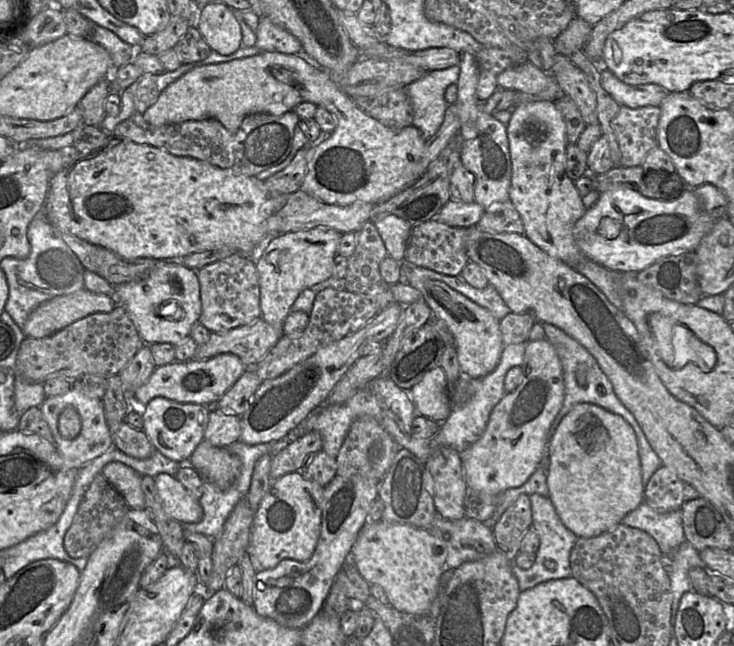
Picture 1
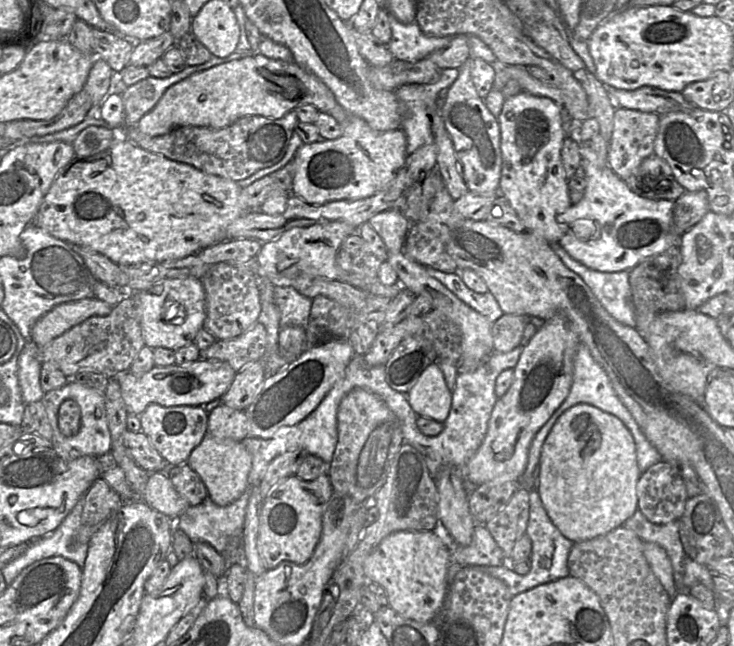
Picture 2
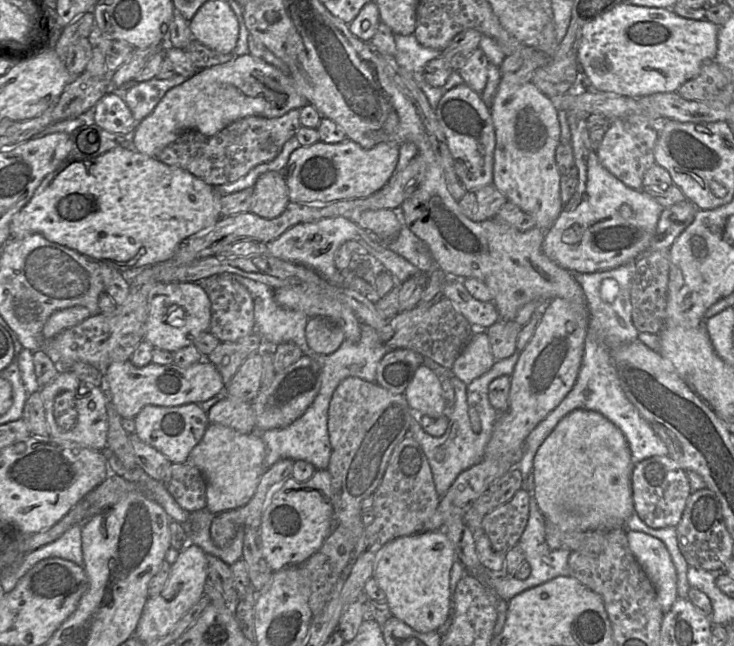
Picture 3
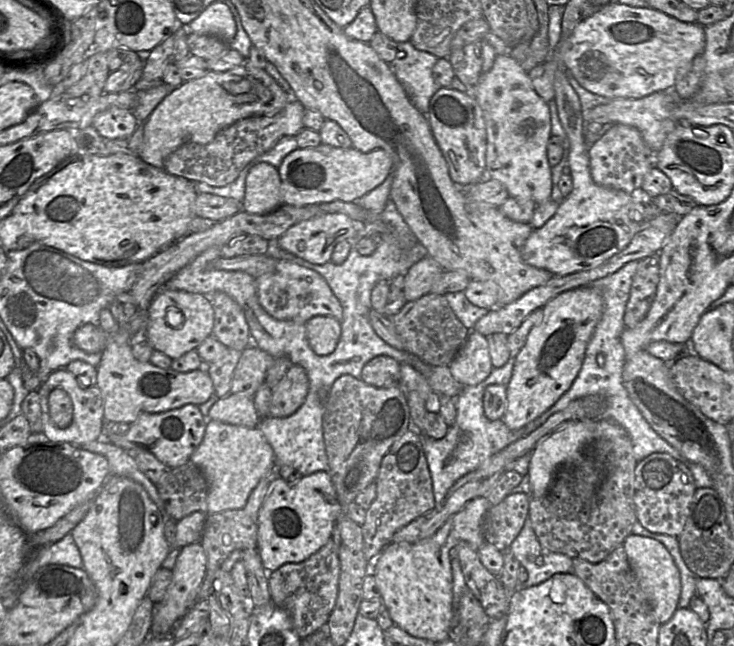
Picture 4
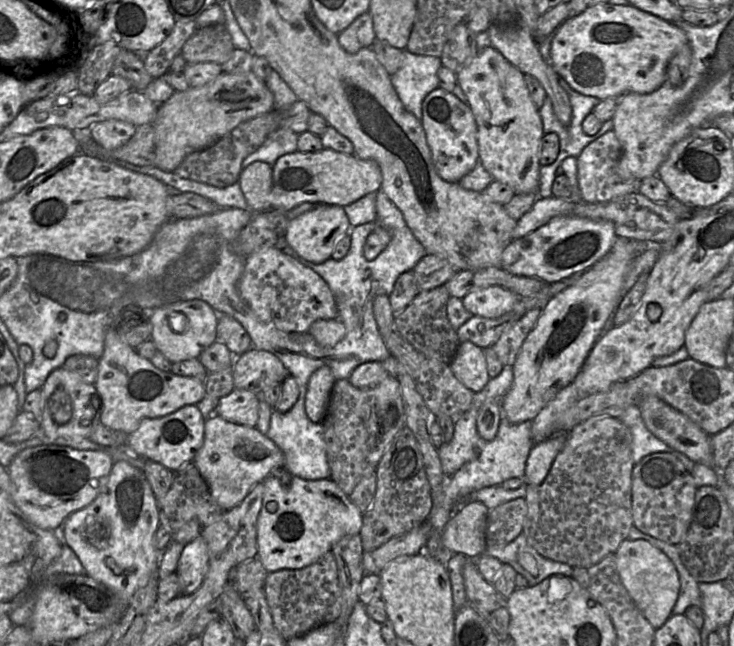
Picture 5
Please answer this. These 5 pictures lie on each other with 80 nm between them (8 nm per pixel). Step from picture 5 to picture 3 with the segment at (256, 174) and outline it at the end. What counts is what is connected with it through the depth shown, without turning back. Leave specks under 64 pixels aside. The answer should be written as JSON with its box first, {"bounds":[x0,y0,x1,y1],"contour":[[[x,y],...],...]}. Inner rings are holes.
{"bounds":[250,171,289,219],"contour":[[[268,171],[260,175],[253,186],[250,212],[266,219],[283,213],[289,202],[288,188],[283,174]]]}

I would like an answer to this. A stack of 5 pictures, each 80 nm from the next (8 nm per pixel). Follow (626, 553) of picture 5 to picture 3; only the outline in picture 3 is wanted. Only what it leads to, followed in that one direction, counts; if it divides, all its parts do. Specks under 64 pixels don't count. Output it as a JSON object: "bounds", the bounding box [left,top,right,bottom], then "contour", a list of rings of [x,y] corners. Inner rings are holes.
{"bounds":[627,530,678,614],"contour":[[[627,530],[629,547],[652,582],[658,602],[666,614],[678,598],[677,573],[666,545],[643,532]]]}

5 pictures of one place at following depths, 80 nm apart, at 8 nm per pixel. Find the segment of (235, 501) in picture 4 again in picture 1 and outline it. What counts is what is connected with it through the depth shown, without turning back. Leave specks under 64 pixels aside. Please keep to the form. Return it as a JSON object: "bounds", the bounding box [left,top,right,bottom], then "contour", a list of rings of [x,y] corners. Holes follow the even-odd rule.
{"bounds":[188,440,241,490],"contour":[[[205,440],[196,447],[188,464],[221,490],[230,488],[241,470],[241,461],[236,455]]]}

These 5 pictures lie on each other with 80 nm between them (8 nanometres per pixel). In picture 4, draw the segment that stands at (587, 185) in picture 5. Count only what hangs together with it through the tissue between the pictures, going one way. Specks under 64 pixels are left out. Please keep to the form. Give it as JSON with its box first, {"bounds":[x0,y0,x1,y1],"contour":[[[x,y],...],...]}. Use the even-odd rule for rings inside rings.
{"bounds":[589,123,655,194],"contour":[[[615,123],[595,143],[589,146],[589,166],[592,179],[598,185],[637,194],[644,177],[655,166],[654,152],[644,141],[638,129]]]}

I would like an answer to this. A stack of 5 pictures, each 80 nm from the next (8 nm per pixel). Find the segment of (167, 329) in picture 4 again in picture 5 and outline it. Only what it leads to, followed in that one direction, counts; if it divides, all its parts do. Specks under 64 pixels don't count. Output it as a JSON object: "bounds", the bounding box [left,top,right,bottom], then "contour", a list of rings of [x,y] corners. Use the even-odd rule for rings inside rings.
{"bounds":[150,299,218,364],"contour":[[[198,299],[168,304],[151,312],[150,339],[157,351],[172,364],[198,358],[205,349],[217,341],[218,315],[209,304]]]}

